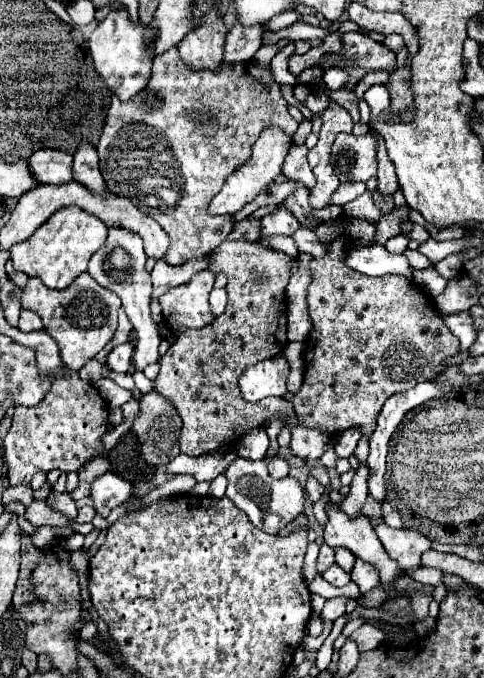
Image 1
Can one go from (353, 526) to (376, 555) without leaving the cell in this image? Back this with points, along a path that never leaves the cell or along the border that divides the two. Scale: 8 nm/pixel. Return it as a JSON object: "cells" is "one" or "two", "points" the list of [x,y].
{"cells":"one","points":[[367,547]]}

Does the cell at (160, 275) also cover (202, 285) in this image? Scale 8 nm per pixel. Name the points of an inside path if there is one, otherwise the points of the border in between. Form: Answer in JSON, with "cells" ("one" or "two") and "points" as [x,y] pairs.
{"cells":"two","points":[[158,300],[173,288],[185,285],[188,281],[191,281],[200,271],[210,269]]}

